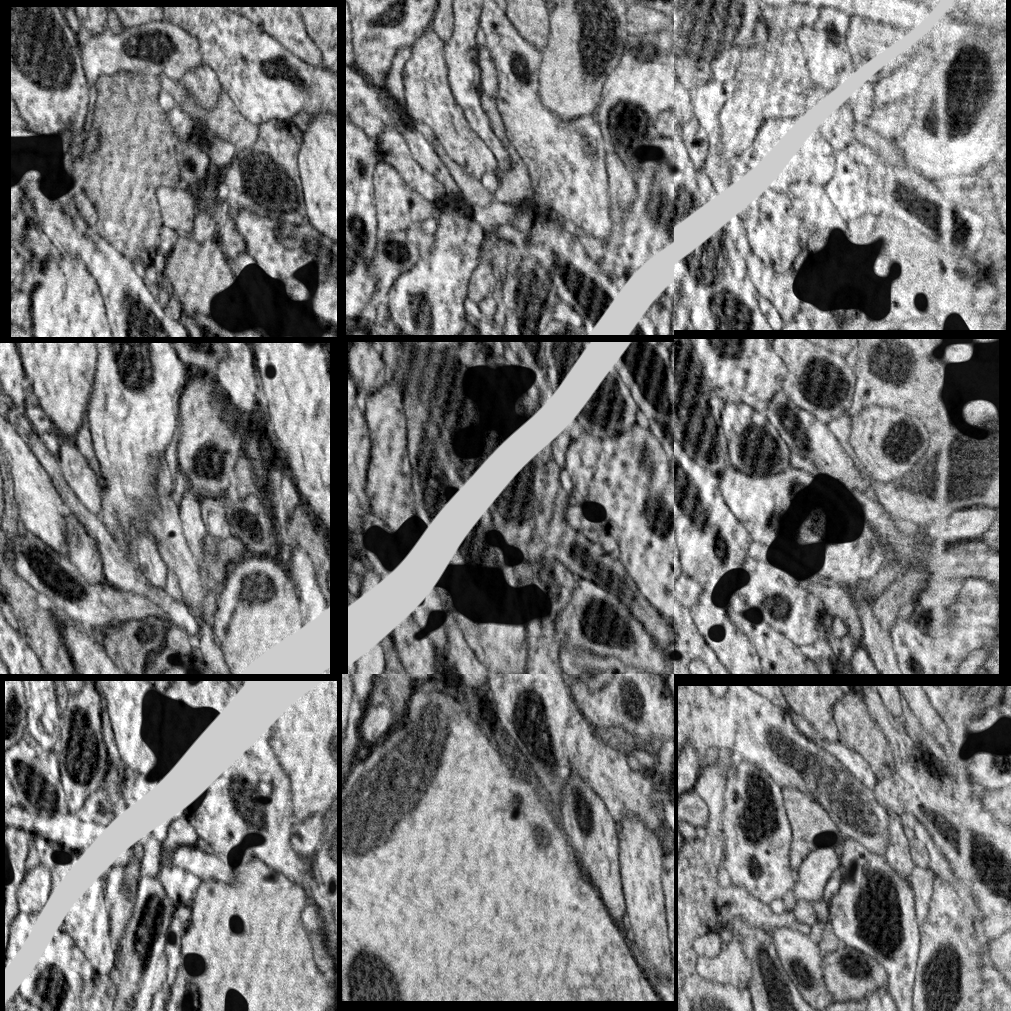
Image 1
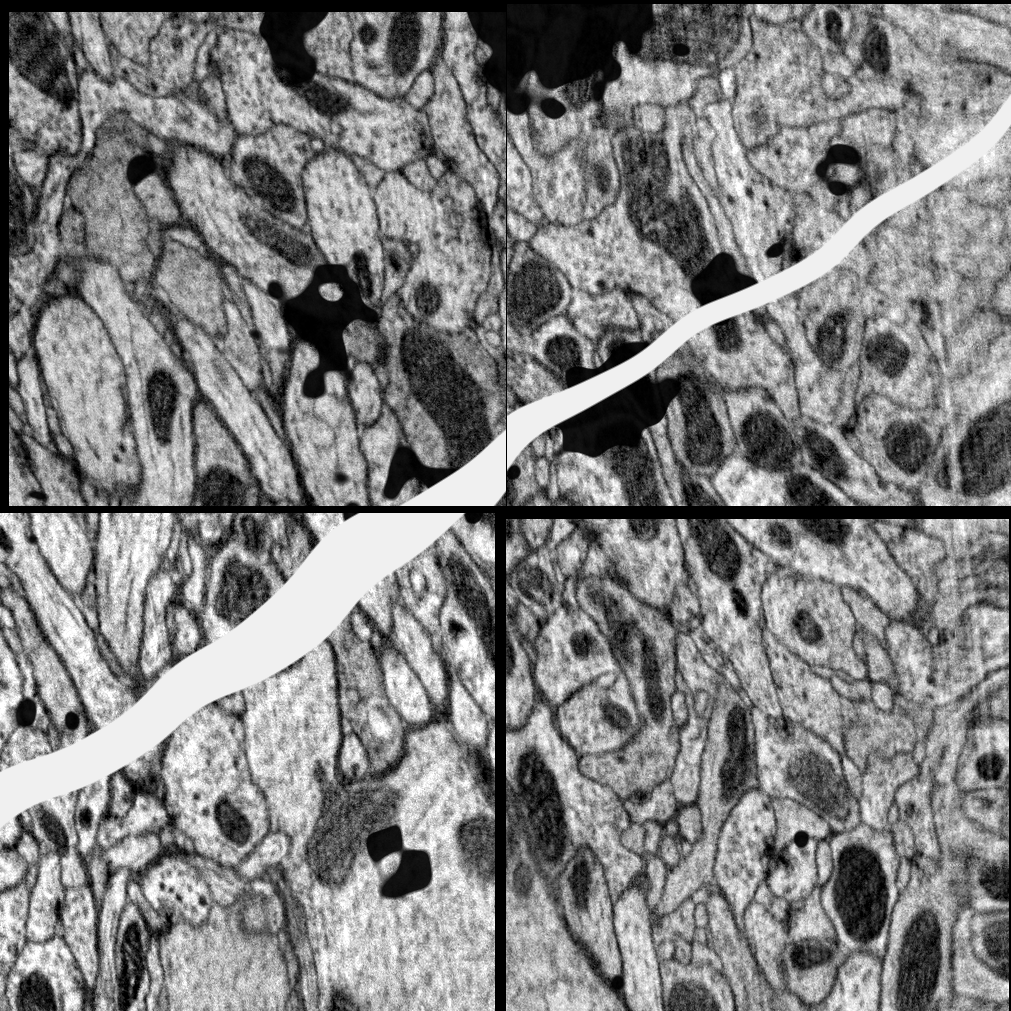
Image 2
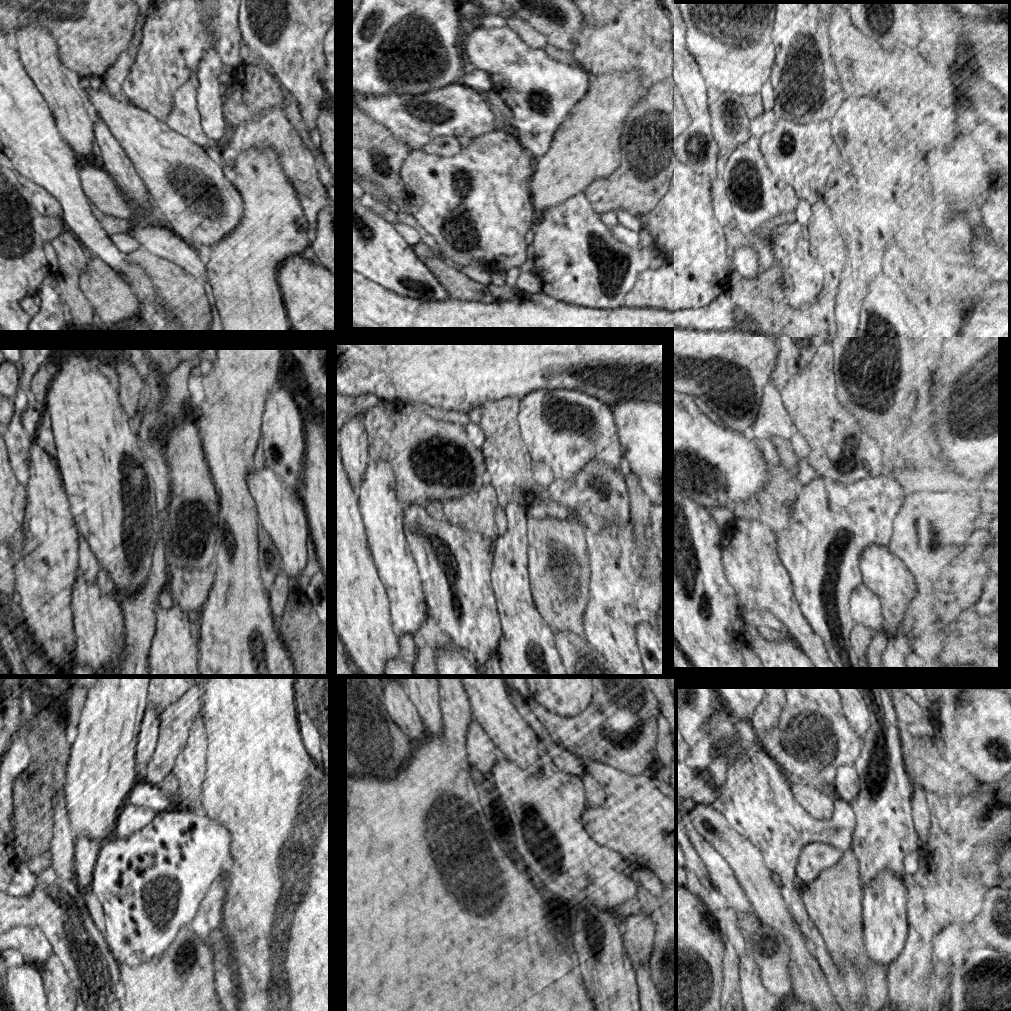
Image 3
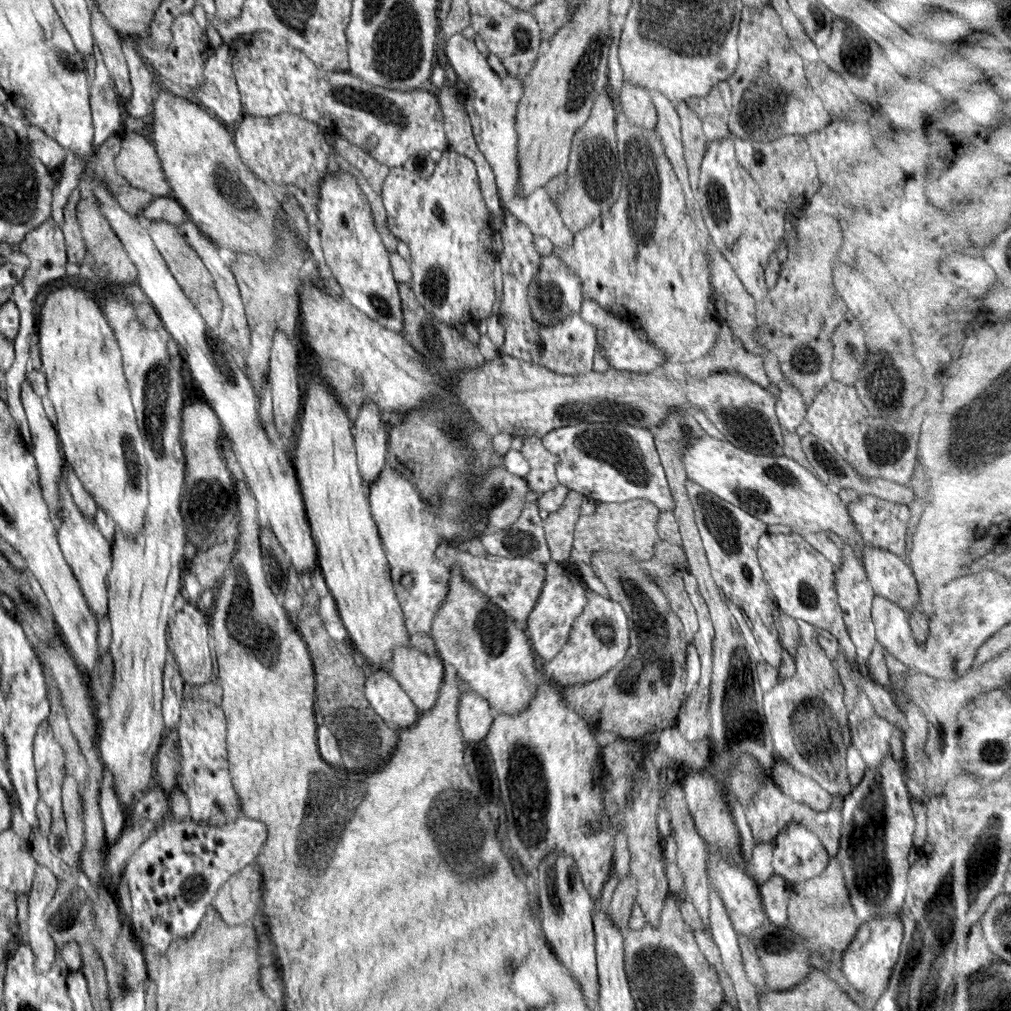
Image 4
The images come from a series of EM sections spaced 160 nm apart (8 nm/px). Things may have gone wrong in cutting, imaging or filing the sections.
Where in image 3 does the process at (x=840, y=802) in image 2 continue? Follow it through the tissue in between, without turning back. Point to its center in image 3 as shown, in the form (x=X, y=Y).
(x=813, y=740)

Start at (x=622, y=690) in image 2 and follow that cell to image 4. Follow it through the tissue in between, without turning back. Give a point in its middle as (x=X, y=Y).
(x=597, y=645)

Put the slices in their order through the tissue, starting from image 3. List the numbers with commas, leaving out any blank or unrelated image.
3, 4, 2, 1

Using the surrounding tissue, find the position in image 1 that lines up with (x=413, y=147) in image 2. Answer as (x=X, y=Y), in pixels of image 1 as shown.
(x=407, y=130)

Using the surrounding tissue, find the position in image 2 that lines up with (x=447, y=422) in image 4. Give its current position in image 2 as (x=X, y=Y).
(x=441, y=400)

